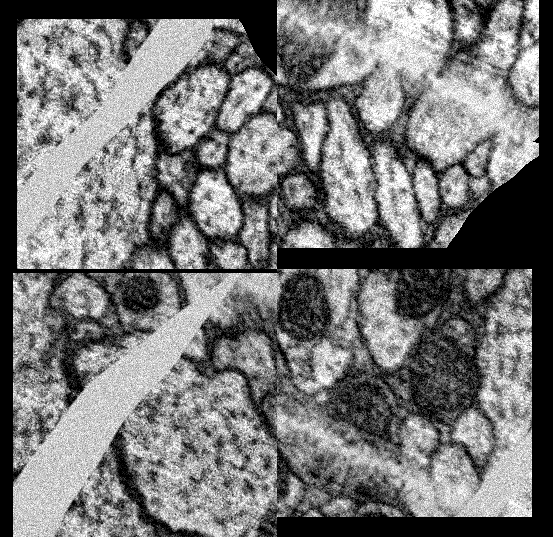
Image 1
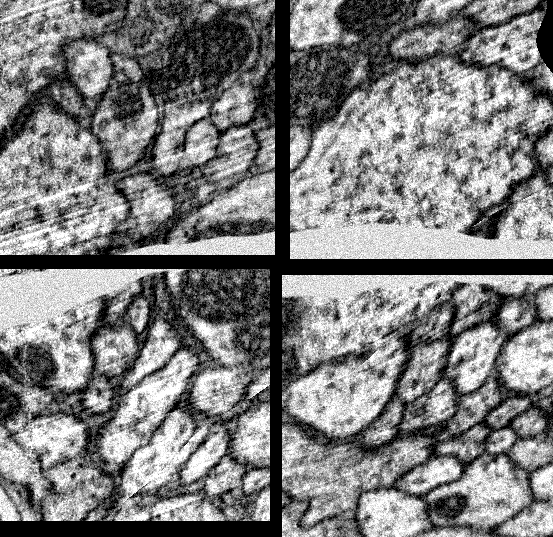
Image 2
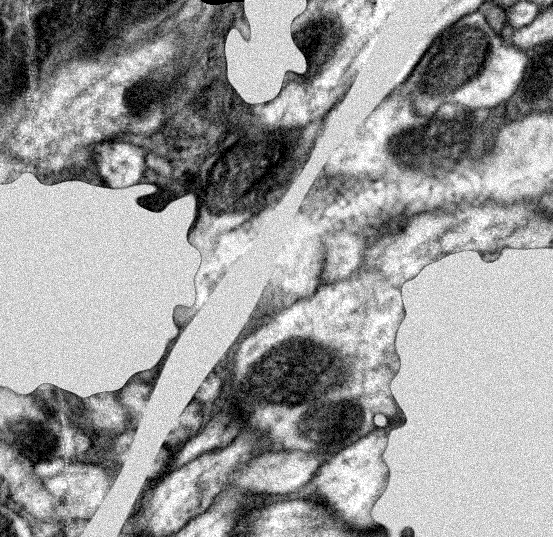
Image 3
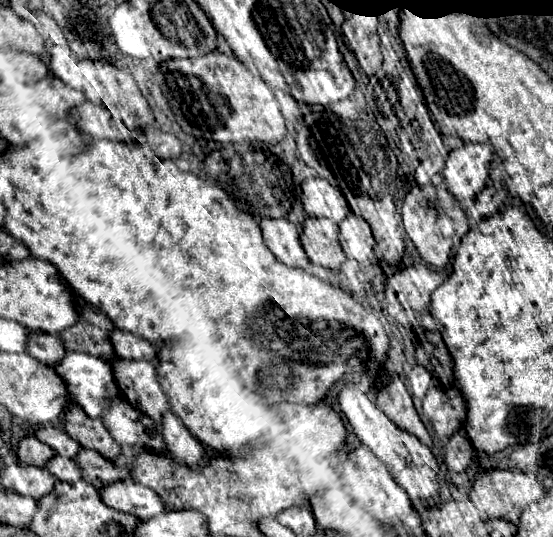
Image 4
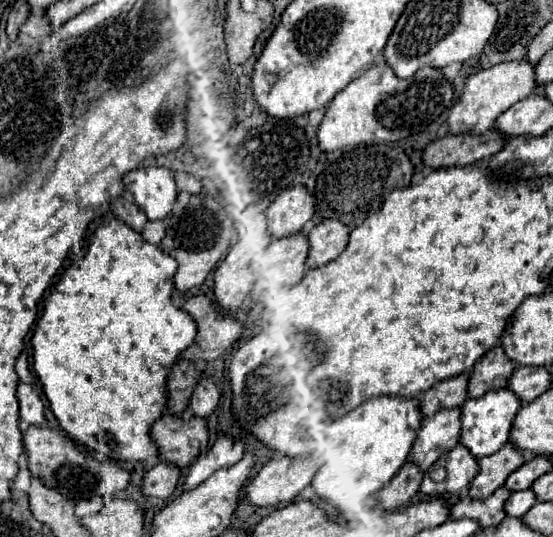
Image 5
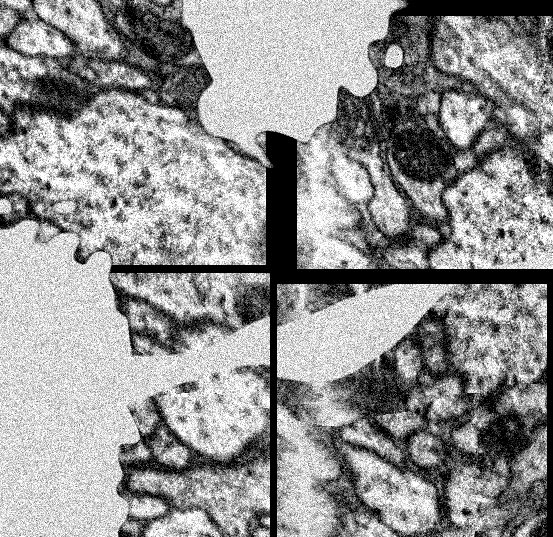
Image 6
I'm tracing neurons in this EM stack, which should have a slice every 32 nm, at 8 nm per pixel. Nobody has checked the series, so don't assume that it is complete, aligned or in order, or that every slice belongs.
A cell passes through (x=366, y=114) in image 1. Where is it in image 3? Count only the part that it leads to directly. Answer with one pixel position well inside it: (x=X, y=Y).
(x=278, y=472)

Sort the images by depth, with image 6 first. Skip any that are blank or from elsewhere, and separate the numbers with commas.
6, 5, 3, 1, 2, 4

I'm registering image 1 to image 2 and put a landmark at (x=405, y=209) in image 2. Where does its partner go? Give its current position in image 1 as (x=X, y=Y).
(x=104, y=166)

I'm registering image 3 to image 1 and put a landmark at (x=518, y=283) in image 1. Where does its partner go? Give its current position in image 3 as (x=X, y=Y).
(x=518, y=217)

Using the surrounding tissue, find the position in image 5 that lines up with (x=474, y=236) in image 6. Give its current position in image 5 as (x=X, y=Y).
(x=148, y=304)

